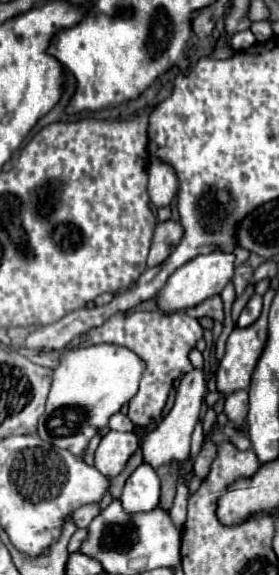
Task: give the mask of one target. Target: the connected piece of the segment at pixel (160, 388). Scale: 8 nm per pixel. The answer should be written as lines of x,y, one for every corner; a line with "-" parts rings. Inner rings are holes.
125,311
111,315
103,325
89,329
83,339
77,343
77,347
97,345
97,343
113,343
119,347
127,347
135,351
143,363
143,375
139,383
137,395
129,401
129,419
137,427
147,427
151,419
161,415
161,409
167,403
167,395
171,391
173,381
187,373
191,363
187,359
189,351
195,347
195,343
203,337
203,329
197,319
185,315
185,313
145,313
145,311

